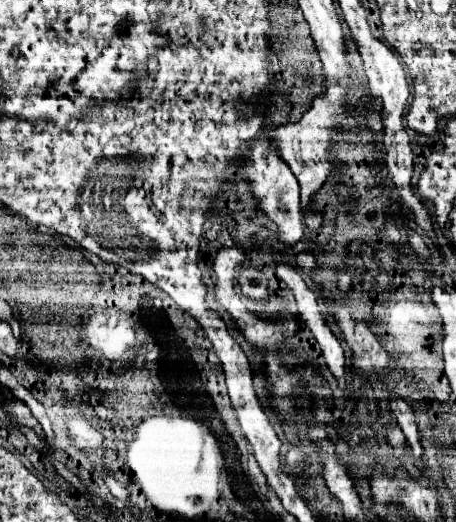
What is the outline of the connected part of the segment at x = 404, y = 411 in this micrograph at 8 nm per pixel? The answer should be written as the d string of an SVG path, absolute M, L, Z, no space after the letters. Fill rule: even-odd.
M398 399L398 401L392 405L392 409L394 409L394 415L396 415L396 419L398 419L400 429L404 431L408 443L412 445L412 455L416 457L416 465L422 465L422 461L420 461L422 447L420 447L420 443L418 443L418 429L416 429L414 415L412 415L410 407L408 407L402 399Z

